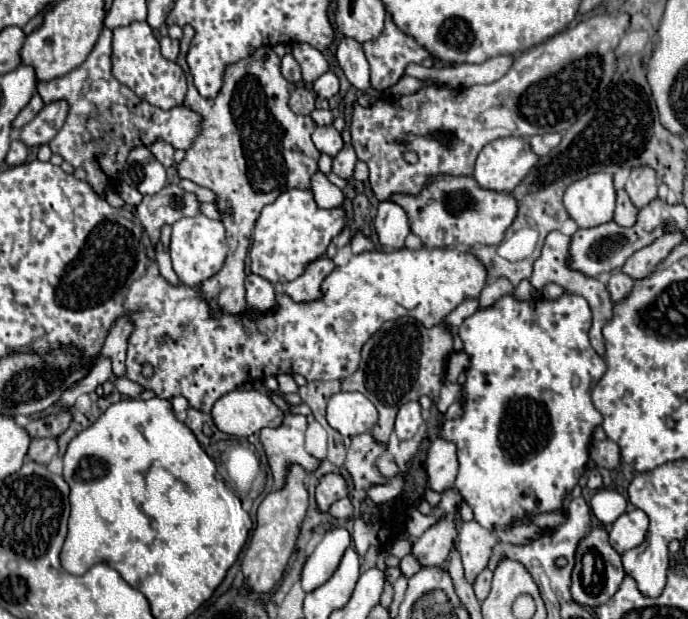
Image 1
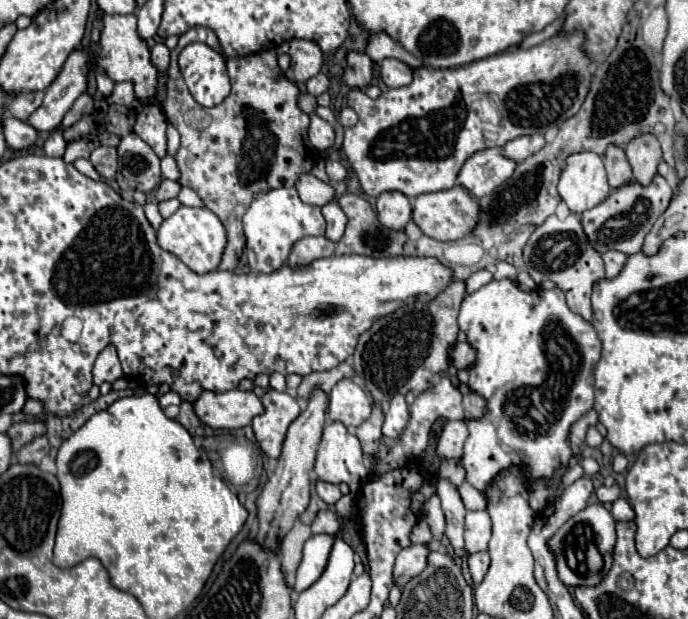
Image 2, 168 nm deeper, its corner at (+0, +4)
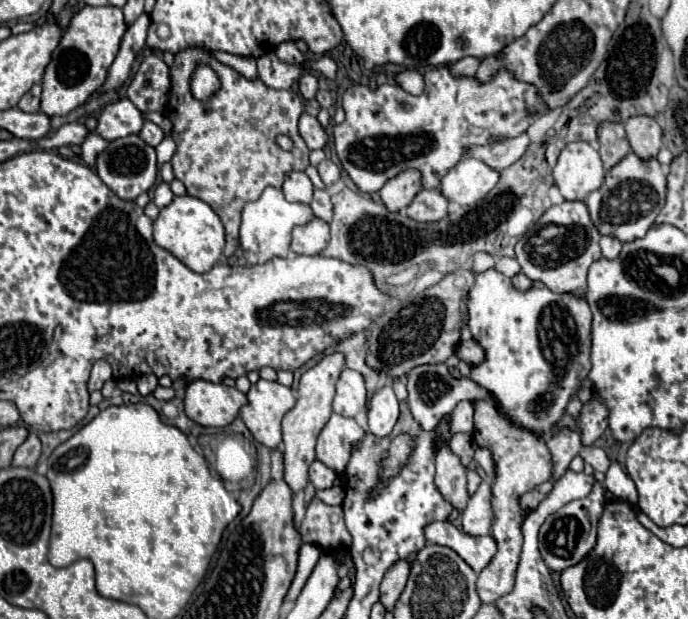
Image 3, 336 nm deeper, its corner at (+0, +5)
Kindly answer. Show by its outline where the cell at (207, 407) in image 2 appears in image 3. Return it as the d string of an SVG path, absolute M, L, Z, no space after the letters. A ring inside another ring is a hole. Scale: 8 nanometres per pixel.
M195 379L187 385L183 401L187 417L195 423L205 427L225 427L239 415L247 397L235 387Z

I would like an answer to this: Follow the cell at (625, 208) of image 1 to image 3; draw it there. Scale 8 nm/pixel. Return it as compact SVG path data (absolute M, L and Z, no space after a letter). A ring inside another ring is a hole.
M603 121L597 127L597 137L599 137L599 155L603 161L603 167L609 171L615 163L619 163L619 159L623 159L623 155L627 155L631 151L631 145L627 141L623 123L611 123L611 121Z

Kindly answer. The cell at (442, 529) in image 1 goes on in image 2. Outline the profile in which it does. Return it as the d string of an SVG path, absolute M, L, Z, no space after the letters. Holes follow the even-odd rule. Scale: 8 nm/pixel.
M411 544L409 548L403 548L395 560L395 570L393 570L395 582L403 586L407 580L421 574L427 566L429 552L431 550L427 544Z

